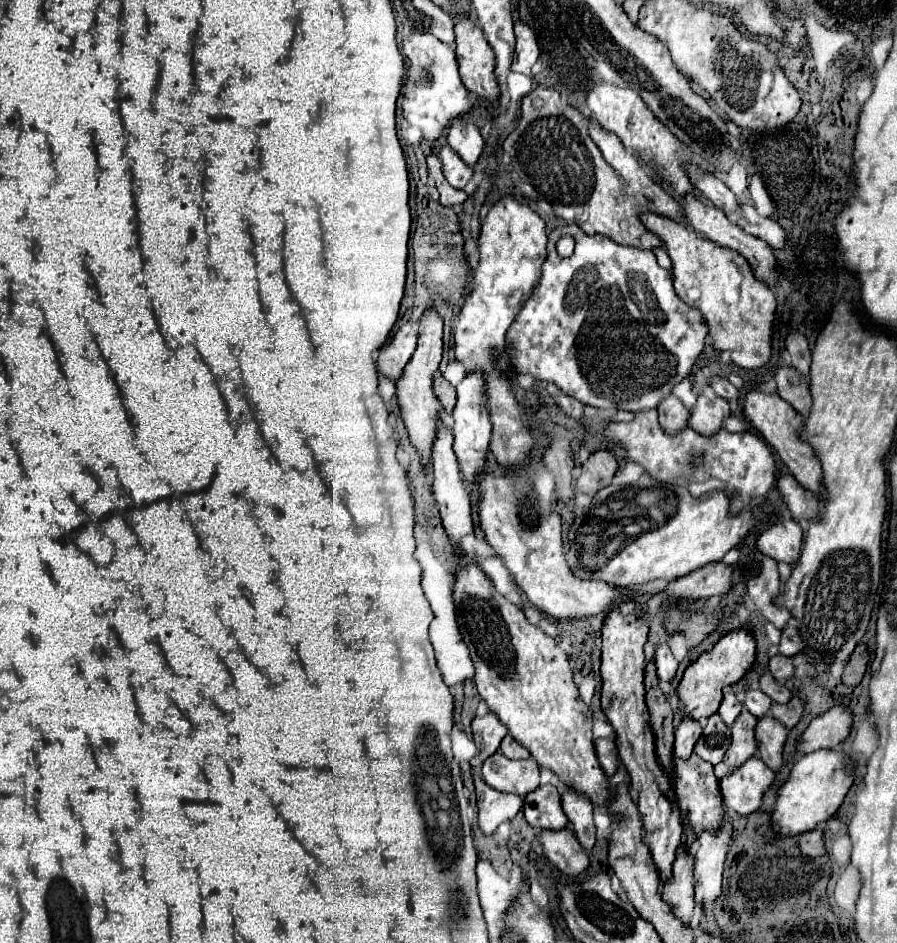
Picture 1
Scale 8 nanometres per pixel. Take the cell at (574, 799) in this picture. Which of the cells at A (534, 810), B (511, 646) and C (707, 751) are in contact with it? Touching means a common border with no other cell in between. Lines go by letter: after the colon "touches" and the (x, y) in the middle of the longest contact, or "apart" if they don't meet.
A: touches (564, 812)
B: touches (581, 794)
C: apart

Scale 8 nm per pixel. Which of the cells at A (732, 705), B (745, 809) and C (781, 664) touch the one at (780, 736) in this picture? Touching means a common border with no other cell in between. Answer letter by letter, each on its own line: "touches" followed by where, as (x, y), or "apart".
A: apart
B: touches (765, 763)
C: apart

